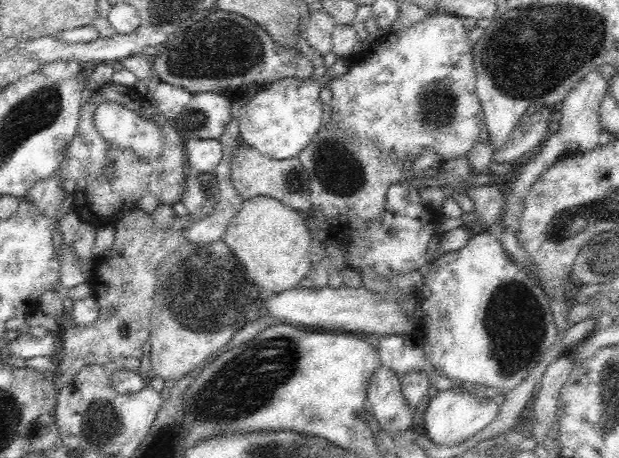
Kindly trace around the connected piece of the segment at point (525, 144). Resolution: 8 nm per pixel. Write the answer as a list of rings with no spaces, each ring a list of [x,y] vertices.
[[[543,106],[543,112],[539,110],[529,117],[522,118],[509,134],[505,148],[494,153],[493,161],[518,162],[538,150],[549,136],[547,128],[553,110],[549,106]]]

